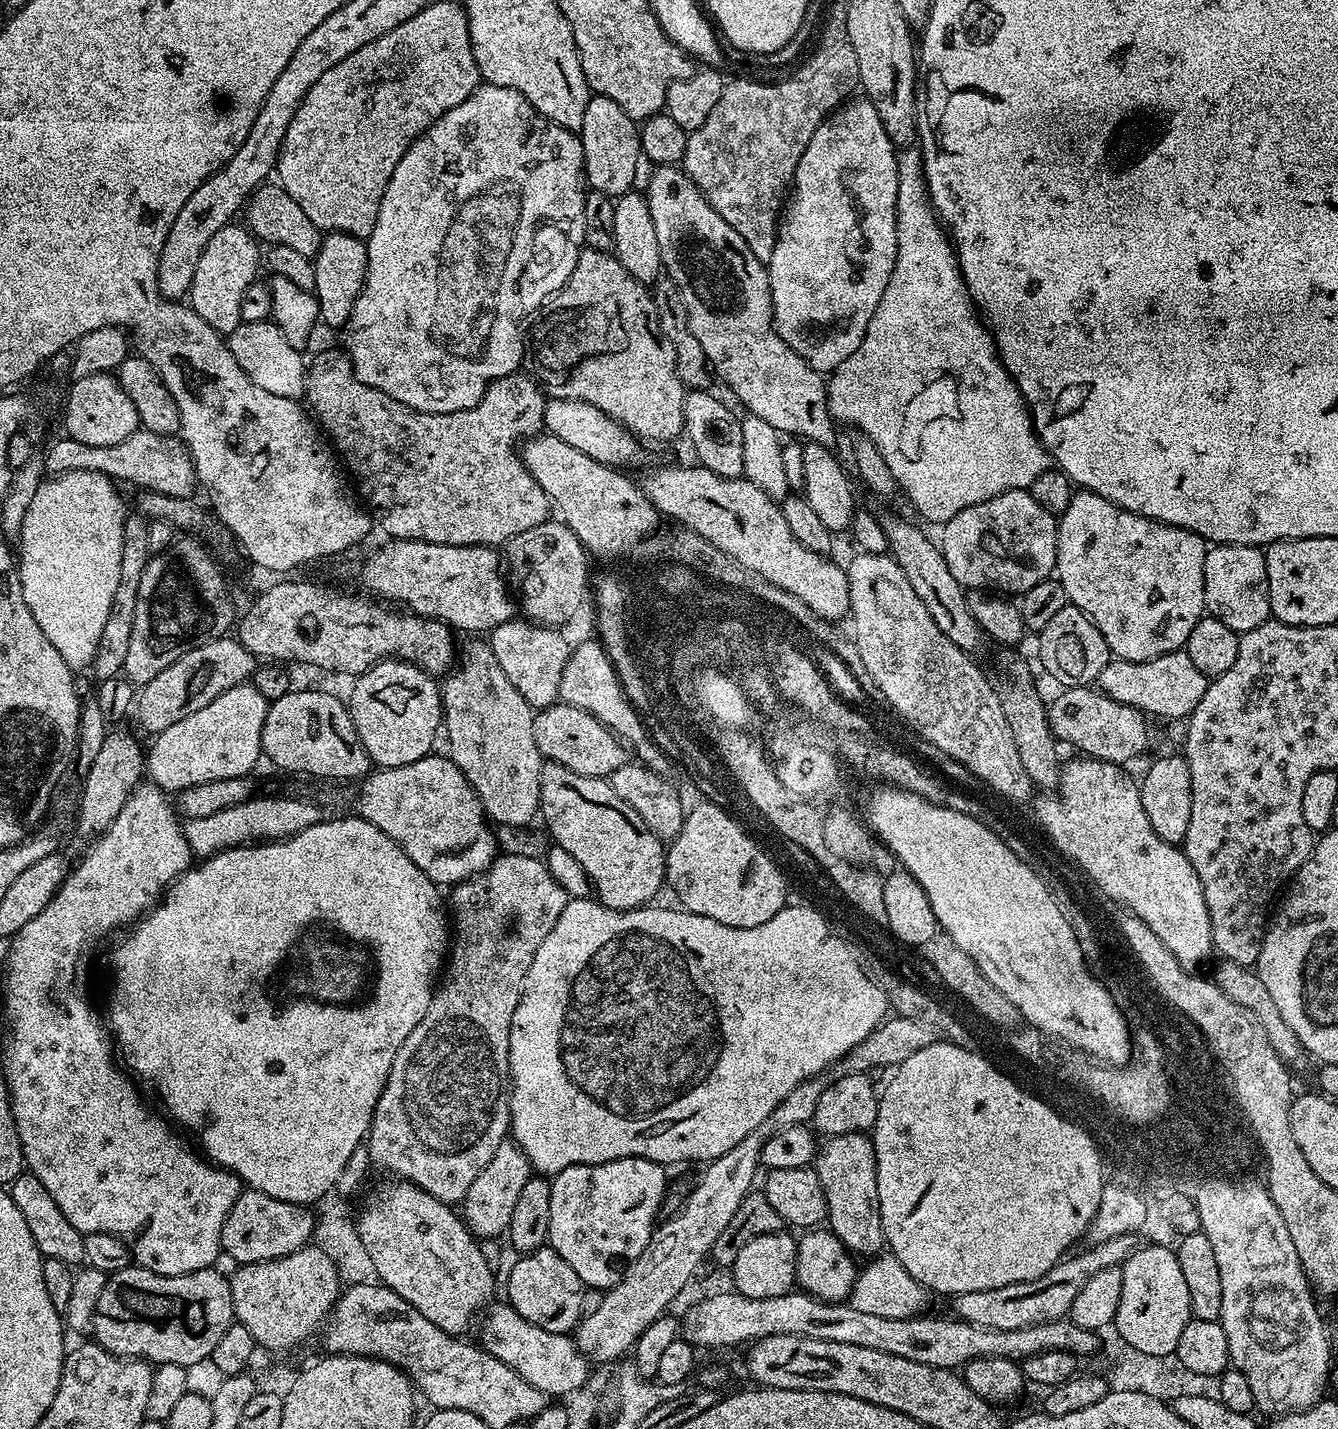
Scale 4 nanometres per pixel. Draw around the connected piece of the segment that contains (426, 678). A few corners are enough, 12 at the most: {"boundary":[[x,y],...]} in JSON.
{"boundary":[[389,658],[355,677],[354,730],[377,769],[433,751],[442,688]]}

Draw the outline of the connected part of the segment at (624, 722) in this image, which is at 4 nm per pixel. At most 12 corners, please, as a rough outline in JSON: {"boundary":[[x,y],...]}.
{"boundary":[[599,639],[569,651],[560,700],[605,724],[639,763],[665,765],[641,735]]}

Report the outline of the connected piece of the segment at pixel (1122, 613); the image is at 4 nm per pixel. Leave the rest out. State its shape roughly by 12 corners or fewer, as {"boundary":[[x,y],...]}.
{"boundary":[[1073,491],[1055,575],[1115,659],[1183,649],[1209,545]]}

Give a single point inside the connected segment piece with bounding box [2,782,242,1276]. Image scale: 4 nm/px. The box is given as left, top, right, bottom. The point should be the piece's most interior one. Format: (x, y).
(114, 1167)

